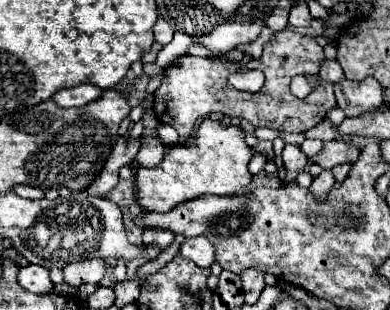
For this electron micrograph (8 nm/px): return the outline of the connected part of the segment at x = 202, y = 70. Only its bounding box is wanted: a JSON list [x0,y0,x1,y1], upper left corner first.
[153,31,335,139]

